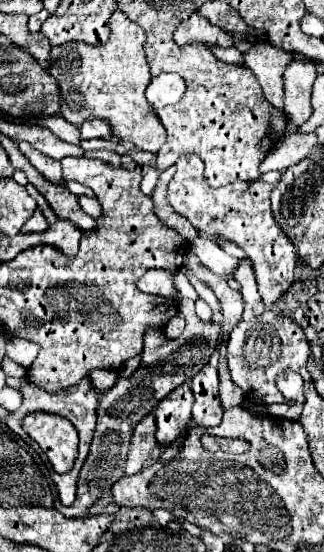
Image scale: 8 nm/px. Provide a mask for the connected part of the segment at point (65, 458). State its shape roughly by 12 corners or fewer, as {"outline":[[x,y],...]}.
{"outline":[[38,411],[24,431],[56,473],[72,469],[78,433],[68,419]]}

